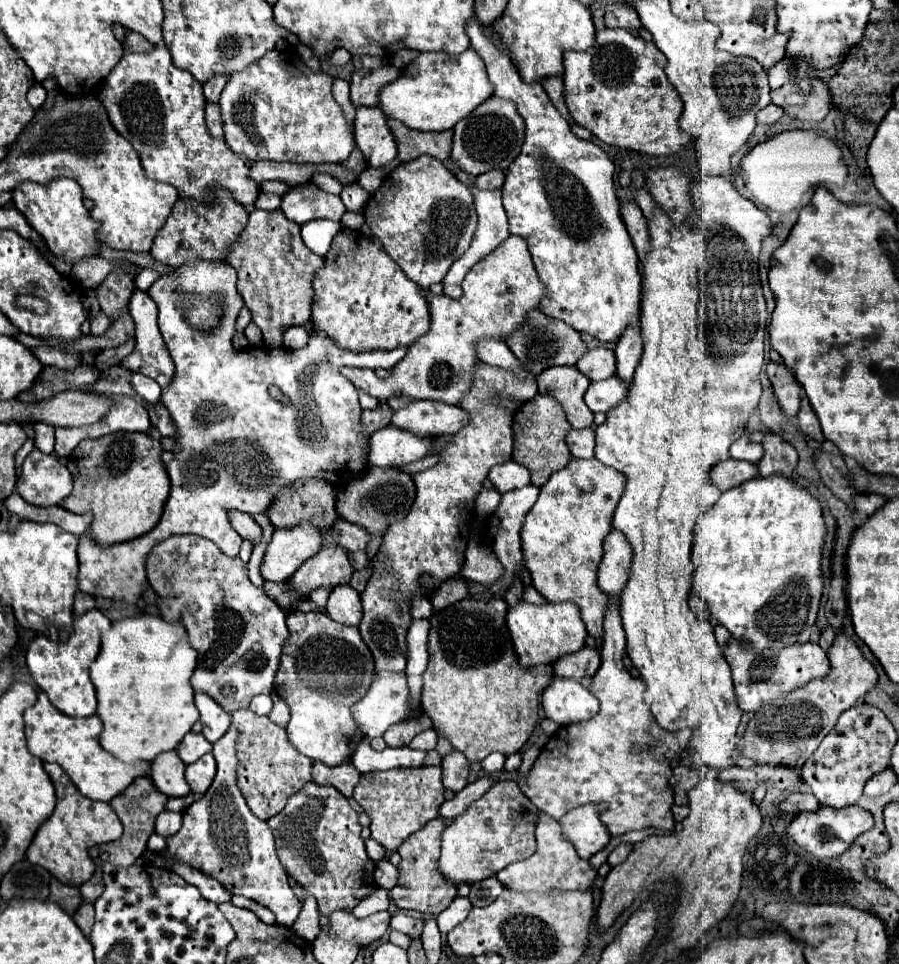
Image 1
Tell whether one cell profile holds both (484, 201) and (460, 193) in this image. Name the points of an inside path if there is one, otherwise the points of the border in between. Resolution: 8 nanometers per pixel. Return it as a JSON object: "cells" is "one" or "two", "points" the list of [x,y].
{"cells":"two","points":[[447,273],[451,265],[471,246],[478,223],[478,215],[474,206],[470,185],[461,181],[452,170]]}

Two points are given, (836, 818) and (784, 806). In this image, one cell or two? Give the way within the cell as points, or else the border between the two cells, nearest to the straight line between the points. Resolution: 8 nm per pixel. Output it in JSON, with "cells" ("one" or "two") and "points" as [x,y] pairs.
{"cells":"two","points":[[794,816],[797,816],[799,813],[802,812],[816,811],[817,809],[819,809],[820,806]]}

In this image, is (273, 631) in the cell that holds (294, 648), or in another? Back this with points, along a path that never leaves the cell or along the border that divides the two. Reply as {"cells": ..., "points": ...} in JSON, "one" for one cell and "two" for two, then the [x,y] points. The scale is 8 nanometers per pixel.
{"cells":"two","points":[[274,692],[275,675],[277,674],[280,665],[281,655],[289,636],[289,630],[286,626],[286,618],[289,616],[291,609]]}

